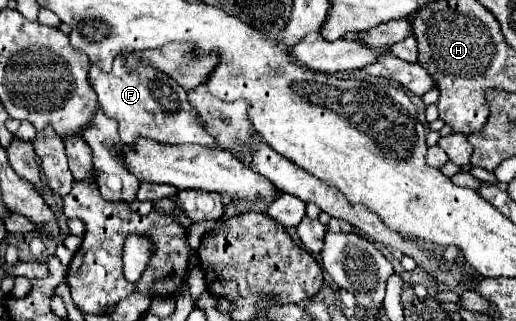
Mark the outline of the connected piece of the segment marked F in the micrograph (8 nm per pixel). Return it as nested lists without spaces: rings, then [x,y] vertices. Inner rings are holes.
[[[119,53],[113,61],[113,69],[103,73],[101,67],[91,63],[89,81],[93,91],[97,93],[101,111],[119,123],[119,137],[123,143],[133,143],[135,135],[151,137],[165,143],[199,143],[211,147],[215,141],[211,135],[195,123],[195,115],[191,115],[191,107],[187,107],[187,91],[175,83],[169,75],[155,71],[145,61],[139,63],[133,71],[125,67],[125,53]],[[157,95],[157,97],[155,97]]]

